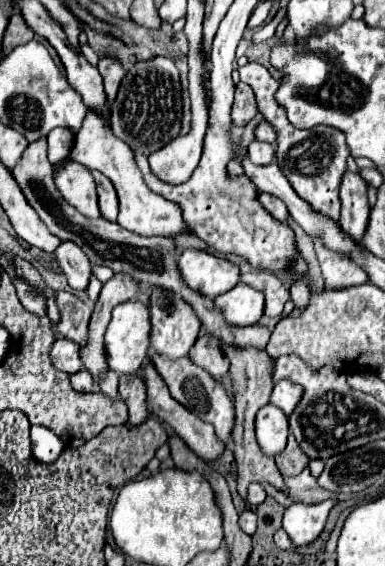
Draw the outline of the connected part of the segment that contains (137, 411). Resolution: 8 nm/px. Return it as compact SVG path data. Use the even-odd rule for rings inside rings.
M121 376L119 380L119 398L129 408L129 424L139 426L145 422L151 412L147 408L147 388L137 376Z

